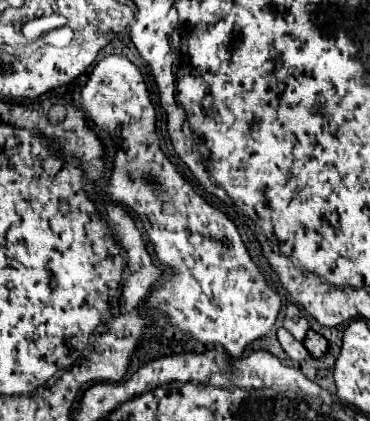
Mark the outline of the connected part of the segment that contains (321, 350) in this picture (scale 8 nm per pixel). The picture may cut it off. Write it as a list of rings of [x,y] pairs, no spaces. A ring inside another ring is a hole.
[[[309,330],[307,332],[307,338],[305,338],[305,348],[309,350],[309,354],[313,356],[313,358],[321,358],[321,356],[325,356],[327,354],[327,340],[321,336],[321,334],[317,334],[315,330]]]

